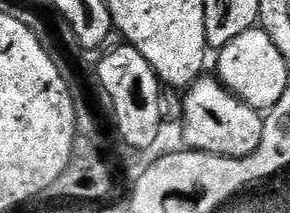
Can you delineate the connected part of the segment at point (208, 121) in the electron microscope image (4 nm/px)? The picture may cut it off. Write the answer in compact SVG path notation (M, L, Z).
M202 76L187 87L184 98L184 143L190 150L220 154L223 157L248 157L262 140L264 119L261 111L250 108L233 96L219 77Z

